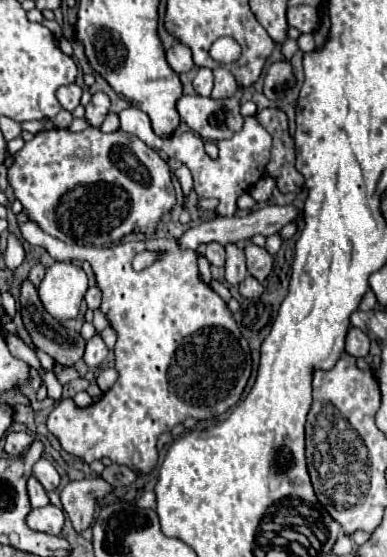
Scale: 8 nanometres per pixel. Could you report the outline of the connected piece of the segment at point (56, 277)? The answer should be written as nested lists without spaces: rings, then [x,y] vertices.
[[[56,261],[46,269],[46,277],[38,287],[38,293],[46,311],[54,319],[64,321],[78,315],[86,289],[88,277],[82,267],[76,267],[70,261]]]

